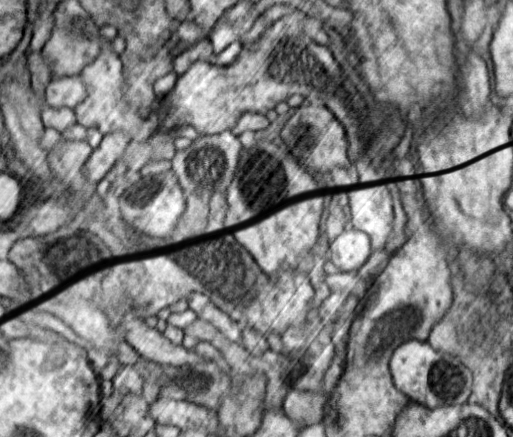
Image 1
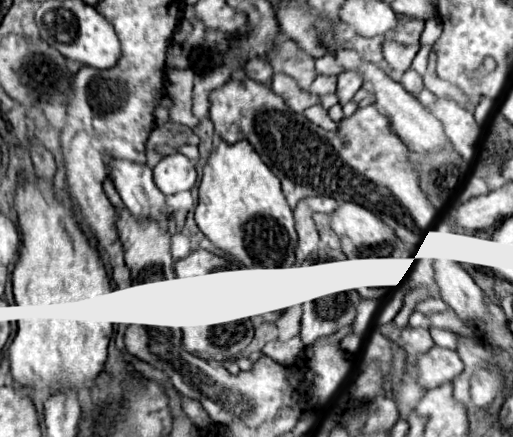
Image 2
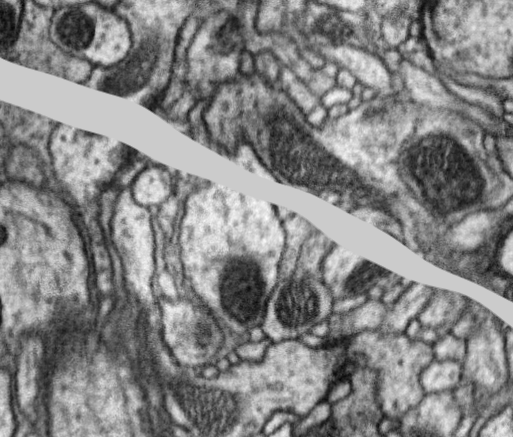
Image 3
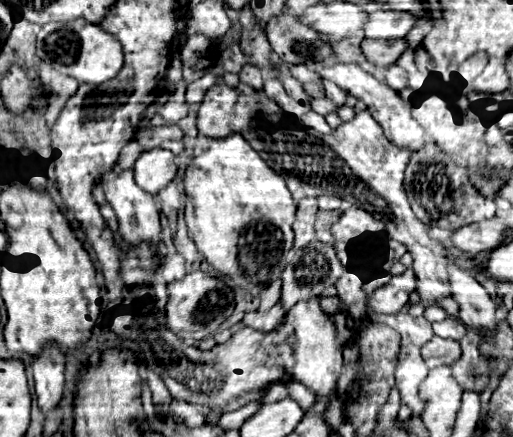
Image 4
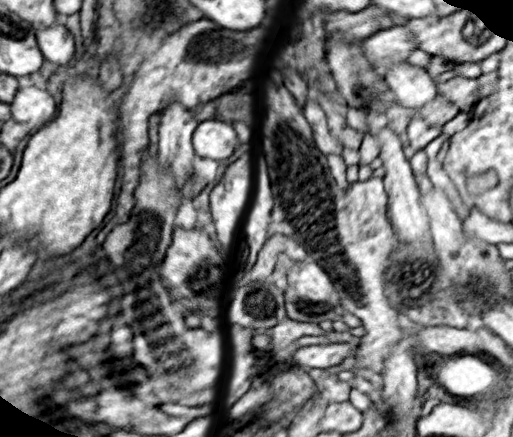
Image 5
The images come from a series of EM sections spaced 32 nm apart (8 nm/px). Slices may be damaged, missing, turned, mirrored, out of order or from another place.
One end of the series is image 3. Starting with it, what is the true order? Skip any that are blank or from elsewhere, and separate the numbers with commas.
3, 1, 4, 5, 2

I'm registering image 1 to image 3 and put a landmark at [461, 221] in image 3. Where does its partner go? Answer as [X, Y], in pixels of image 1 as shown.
[61, 225]

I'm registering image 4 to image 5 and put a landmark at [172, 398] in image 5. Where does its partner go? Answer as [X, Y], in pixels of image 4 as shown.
[215, 410]

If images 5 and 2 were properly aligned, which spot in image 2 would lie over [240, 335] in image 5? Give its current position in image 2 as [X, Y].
[328, 346]

